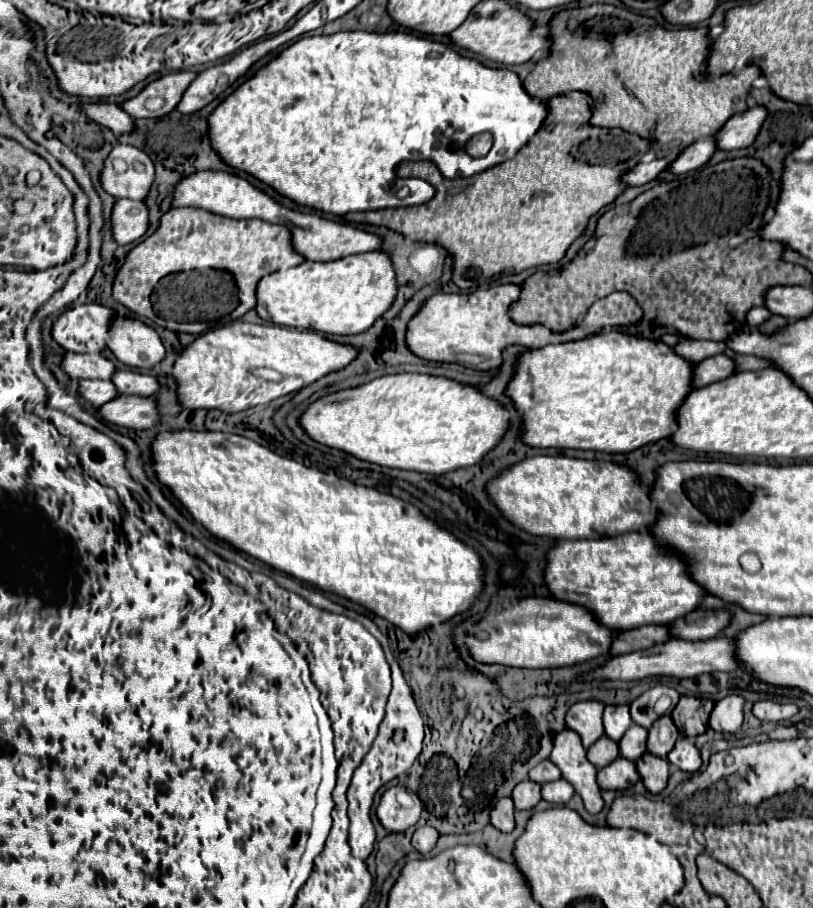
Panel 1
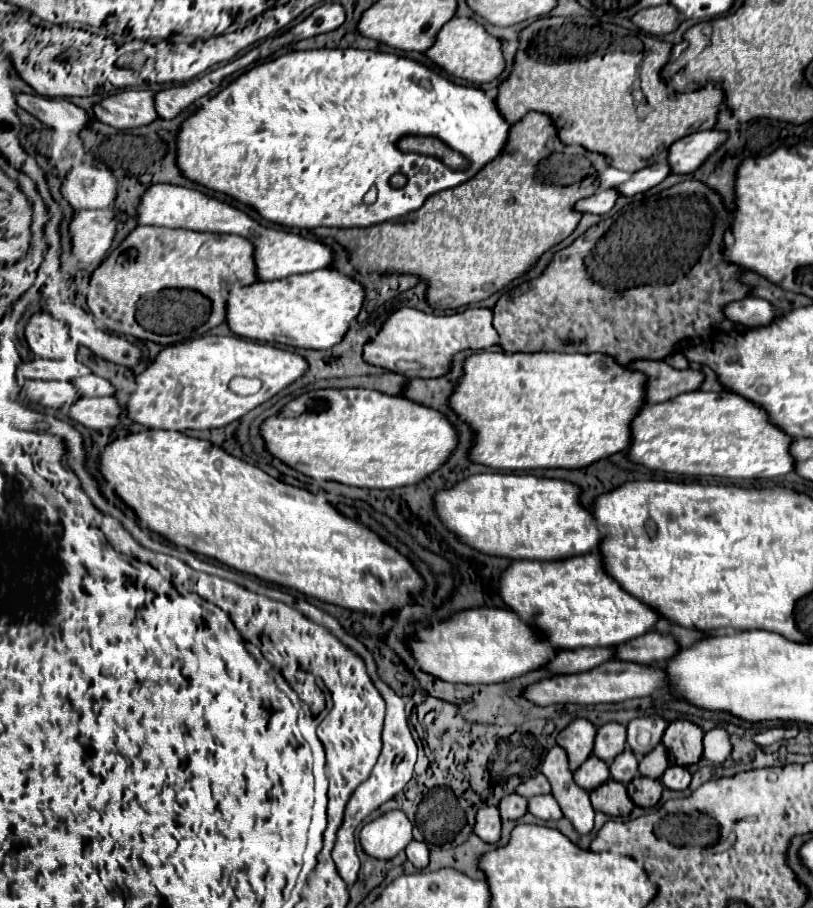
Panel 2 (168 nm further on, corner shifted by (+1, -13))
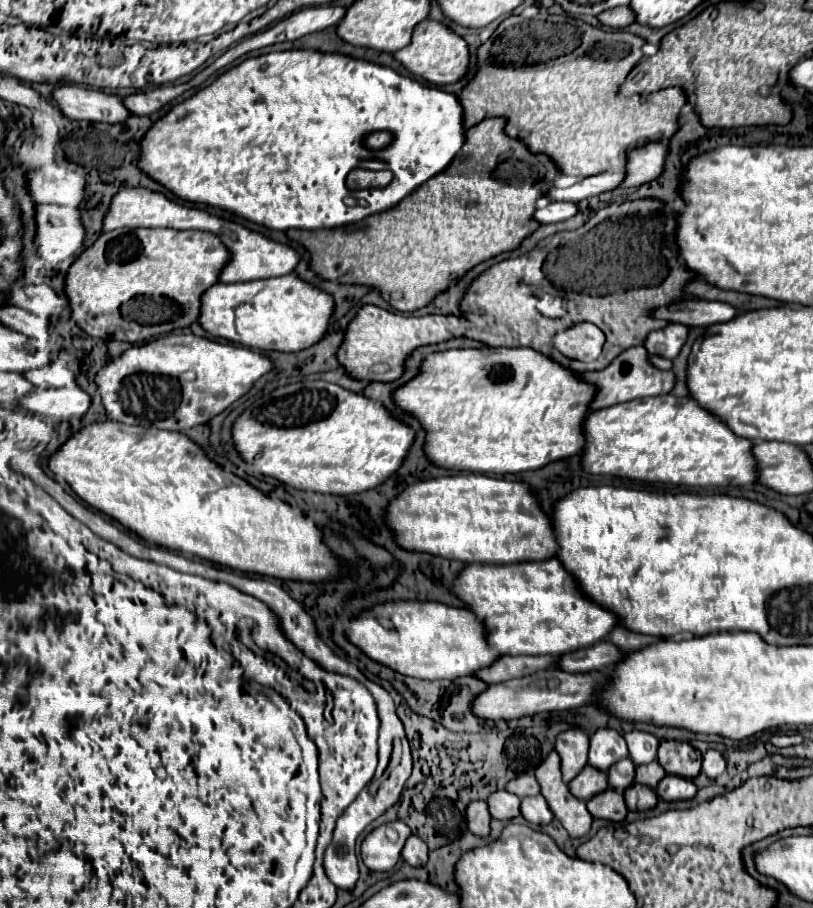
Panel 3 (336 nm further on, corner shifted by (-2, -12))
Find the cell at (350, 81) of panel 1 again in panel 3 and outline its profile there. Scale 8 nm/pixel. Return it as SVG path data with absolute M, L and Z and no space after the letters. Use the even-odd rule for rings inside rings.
M293 49L293 51L267 53L267 55L245 59L241 65L225 71L217 81L213 81L209 87L195 93L191 99L175 105L165 117L155 121L153 127L147 131L145 139L141 141L143 153L141 153L139 165L143 167L143 171L147 175L151 175L155 181L159 181L161 185L171 189L177 197L181 197L185 201L221 207L225 211L231 211L231 213L235 213L235 215L239 215L247 221L253 221L257 225L267 227L267 229L279 229L279 231L311 229L313 231L313 229L331 229L331 227L339 227L339 225L347 225L347 223L359 223L369 215L393 209L399 201L403 201L407 195L411 195L415 189L419 189L425 181L443 173L449 167L449 163L453 163L453 159L459 155L459 151L463 149L463 143L467 139L465 131L467 131L465 109L463 109L459 97L453 95L453 93L447 93L447 91L431 87L431 85L423 85L417 79L399 75L391 67L383 67L383 65L377 65L377 63L371 63L371 61L353 59L353 57L341 55L341 53L319 53L319 51ZM383 129L385 131L395 131L395 143L389 145L387 149L381 149L381 151L367 149L365 147L365 133L383 131ZM369 159L383 161L387 165L387 169L391 169L395 173L395 179L385 189L367 189L367 203L369 203L367 207L347 207L343 203L343 199L349 195L347 175L353 169L361 167L361 161L369 161Z

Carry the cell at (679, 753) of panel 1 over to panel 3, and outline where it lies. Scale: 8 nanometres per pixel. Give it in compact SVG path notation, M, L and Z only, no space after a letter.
M665 775L655 791L661 799L677 801L677 799L691 799L697 793L697 787L691 779L683 779L679 775Z

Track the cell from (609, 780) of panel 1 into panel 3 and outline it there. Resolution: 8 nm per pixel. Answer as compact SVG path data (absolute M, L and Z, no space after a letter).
M613 787L591 797L587 801L587 809L593 817L601 817L601 819L607 819L607 821L623 821L629 813L627 803L623 799L623 793L615 791Z

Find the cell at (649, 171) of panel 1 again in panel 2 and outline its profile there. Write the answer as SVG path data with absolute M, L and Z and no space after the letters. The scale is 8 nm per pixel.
M598 190L592 196L578 200L578 204L574 204L574 210L580 214L582 212L584 214L606 214L608 210L612 210L612 206L618 198L620 196L612 190Z

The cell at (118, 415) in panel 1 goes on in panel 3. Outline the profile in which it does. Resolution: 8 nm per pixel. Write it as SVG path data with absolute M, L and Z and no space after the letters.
M75 387L75 389L35 389L25 399L19 401L21 407L25 407L31 413L43 415L43 417L83 417L91 409L91 397Z

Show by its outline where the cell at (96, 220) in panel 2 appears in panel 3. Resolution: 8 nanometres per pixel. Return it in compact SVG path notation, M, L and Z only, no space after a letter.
M39 205L37 247L45 263L71 265L85 249L85 227L79 207Z

